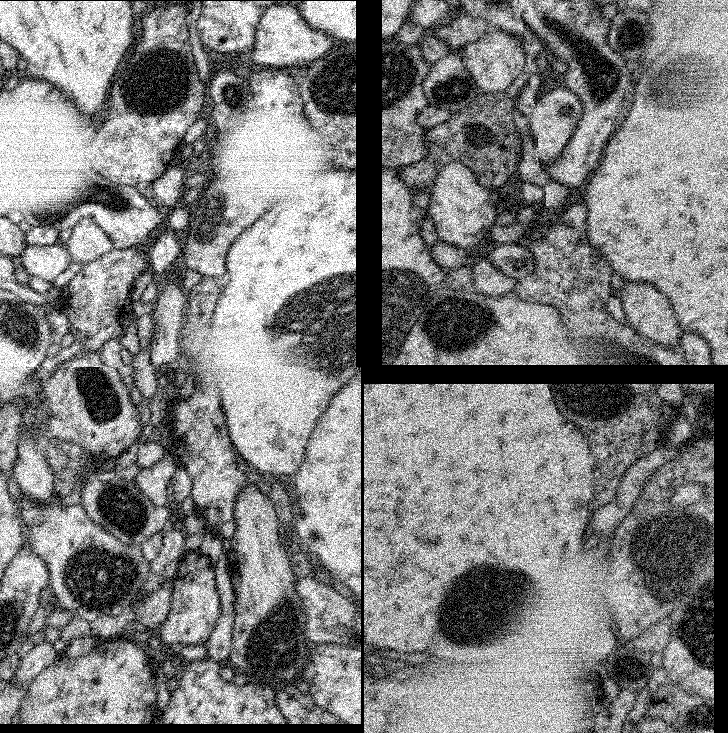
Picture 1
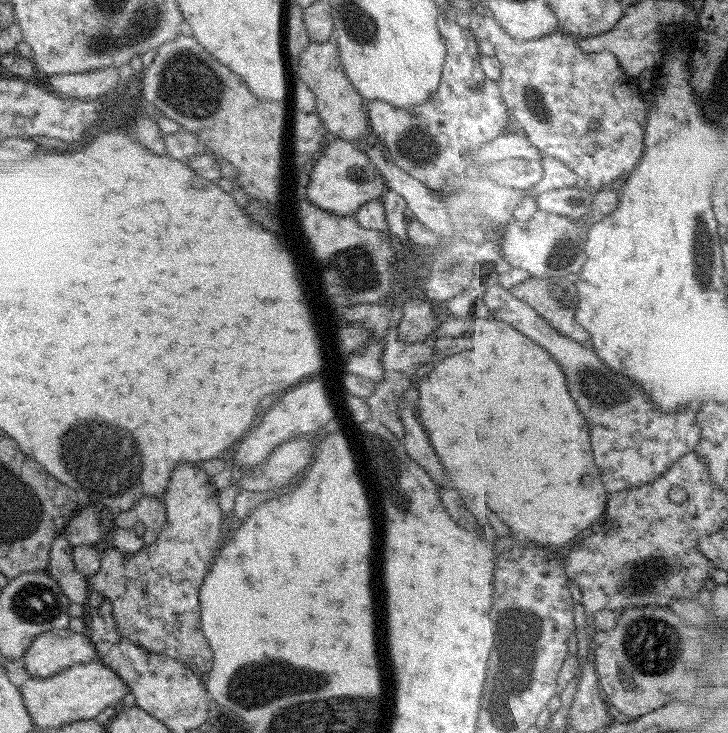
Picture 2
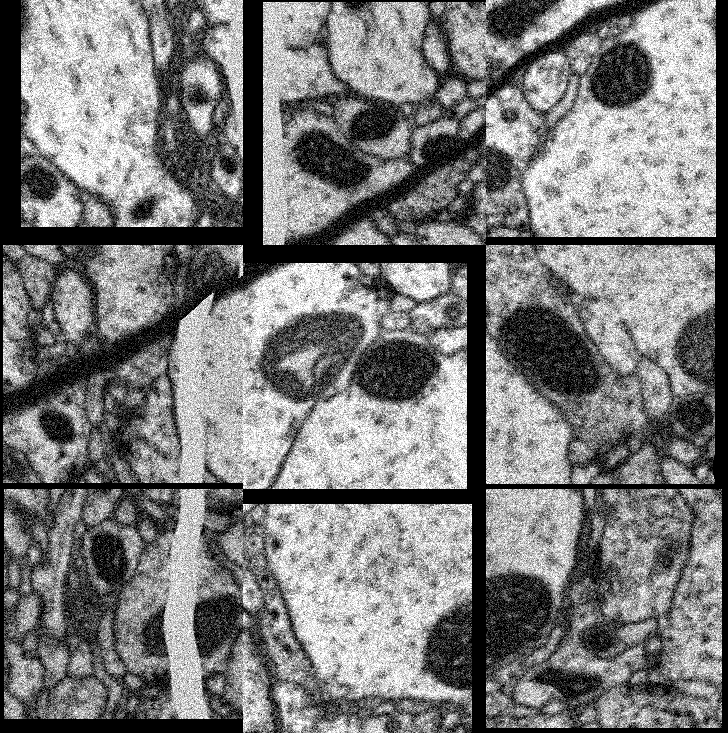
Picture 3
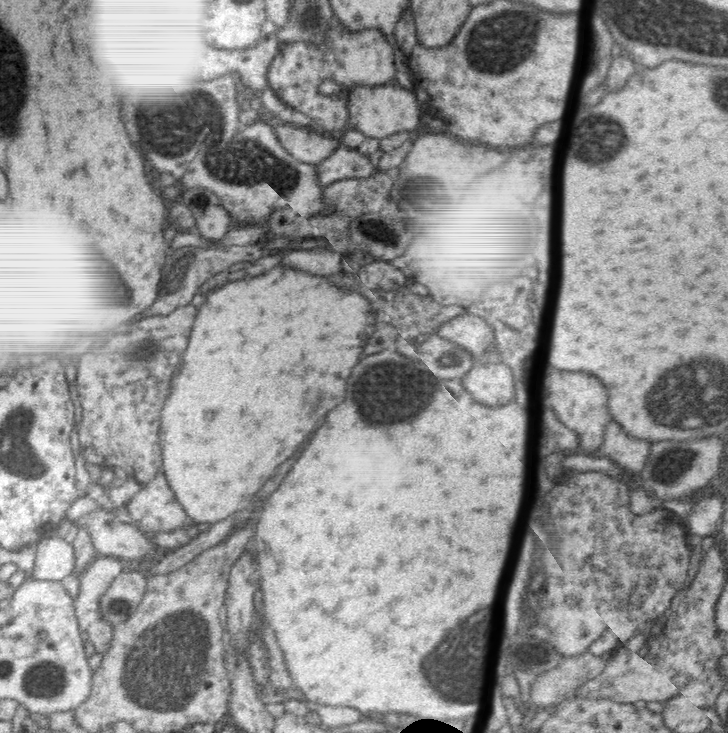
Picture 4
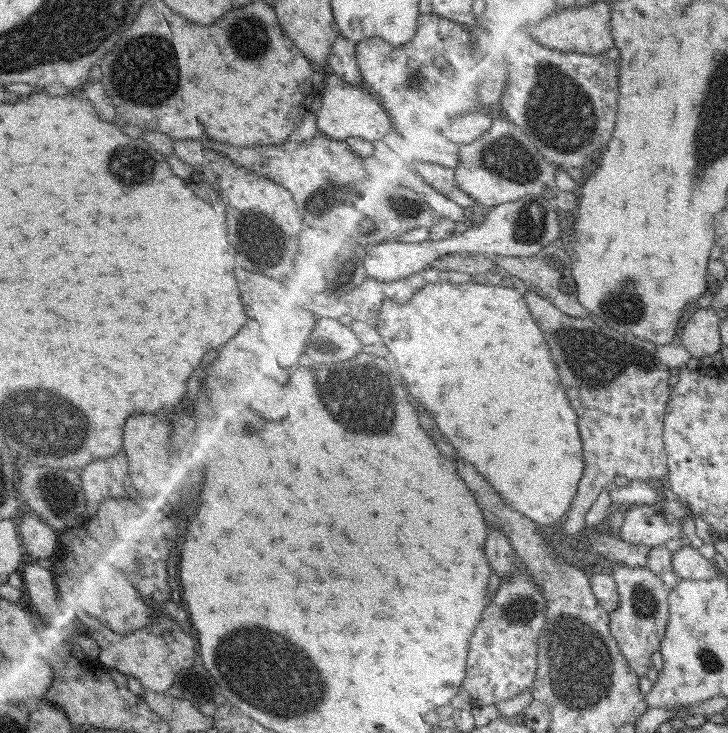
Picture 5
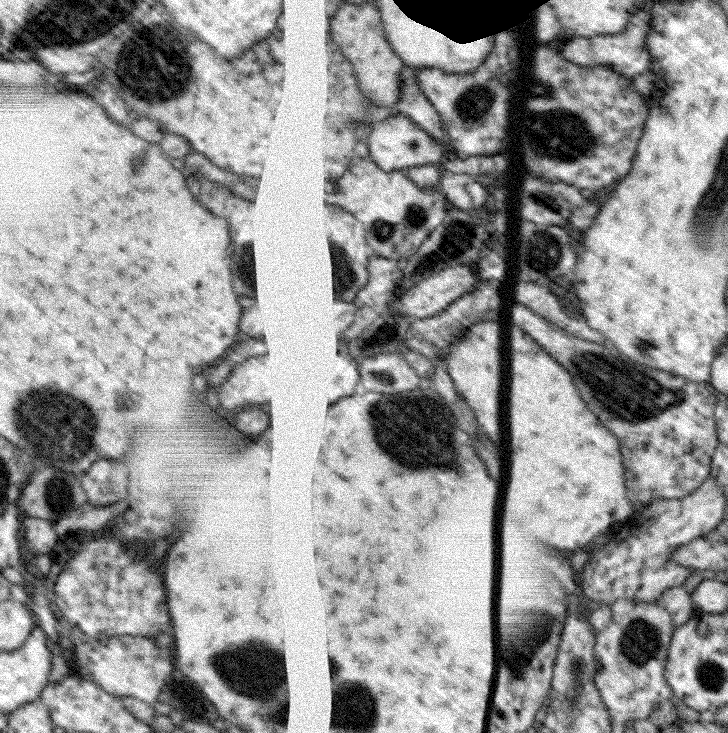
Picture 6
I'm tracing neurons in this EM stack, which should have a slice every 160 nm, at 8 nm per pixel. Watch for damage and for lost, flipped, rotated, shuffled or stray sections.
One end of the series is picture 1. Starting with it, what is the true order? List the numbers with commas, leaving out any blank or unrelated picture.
1, 3, 4, 5, 6, 2

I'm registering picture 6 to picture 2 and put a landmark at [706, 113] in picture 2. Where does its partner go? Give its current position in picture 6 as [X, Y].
[727, 127]

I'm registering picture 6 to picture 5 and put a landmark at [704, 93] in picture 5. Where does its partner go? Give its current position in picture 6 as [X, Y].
[720, 109]

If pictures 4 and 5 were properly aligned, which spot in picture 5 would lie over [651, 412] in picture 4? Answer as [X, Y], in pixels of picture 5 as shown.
[70, 423]

